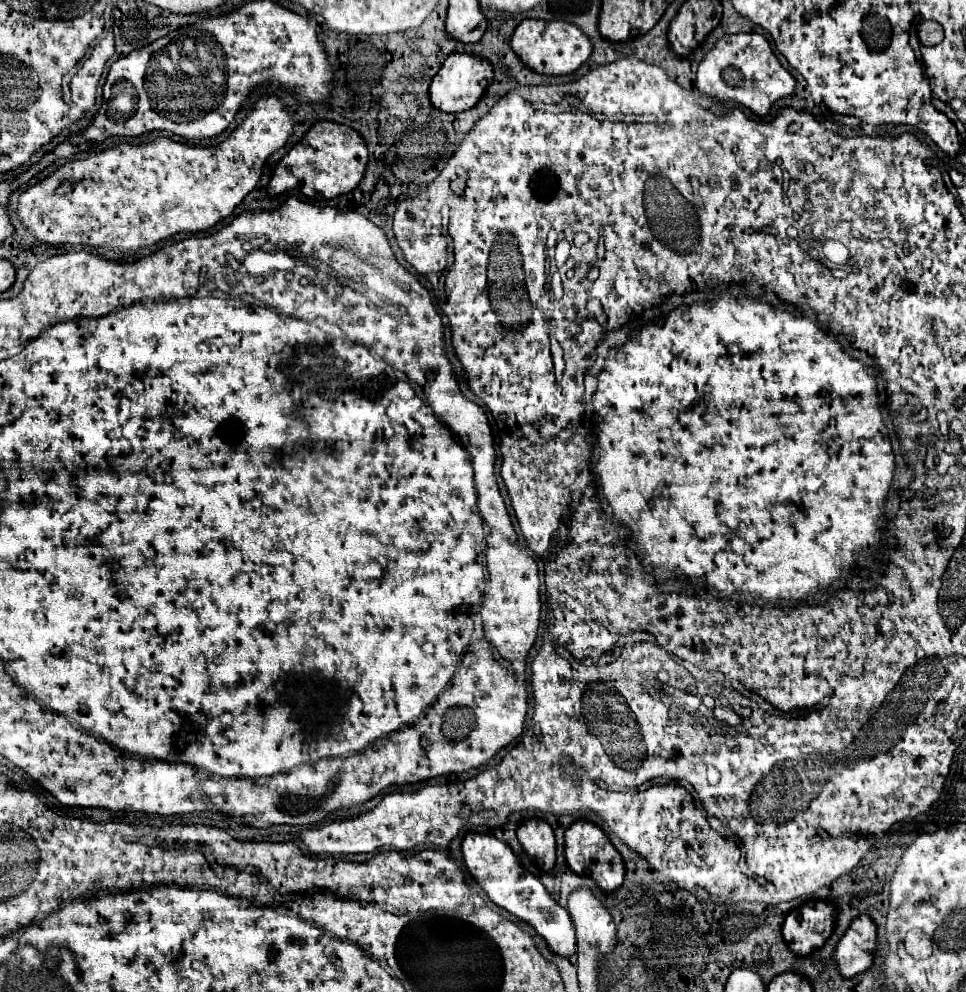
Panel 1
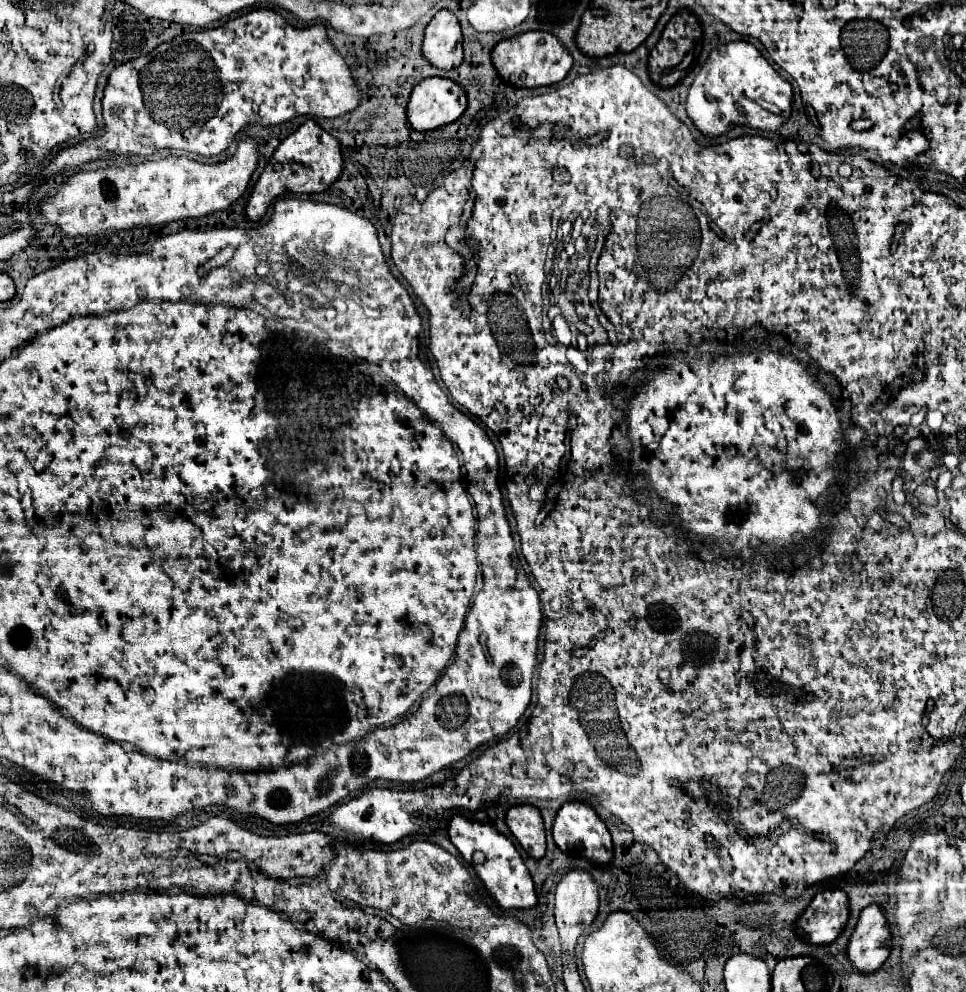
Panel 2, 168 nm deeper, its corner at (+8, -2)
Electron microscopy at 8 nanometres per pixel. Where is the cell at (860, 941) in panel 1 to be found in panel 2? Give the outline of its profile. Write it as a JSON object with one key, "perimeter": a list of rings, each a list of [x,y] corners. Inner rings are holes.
{"perimeter":[[[878,904],[862,910],[858,924],[850,936],[846,956],[860,972],[878,970],[890,954],[890,930],[886,916]]]}

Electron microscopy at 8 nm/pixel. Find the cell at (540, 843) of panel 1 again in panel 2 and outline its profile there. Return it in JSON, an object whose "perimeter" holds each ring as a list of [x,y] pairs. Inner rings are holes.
{"perimeter":[[[528,804],[512,806],[506,812],[506,824],[510,832],[516,836],[520,846],[534,858],[540,860],[546,854],[546,834],[544,822],[536,808]]]}

